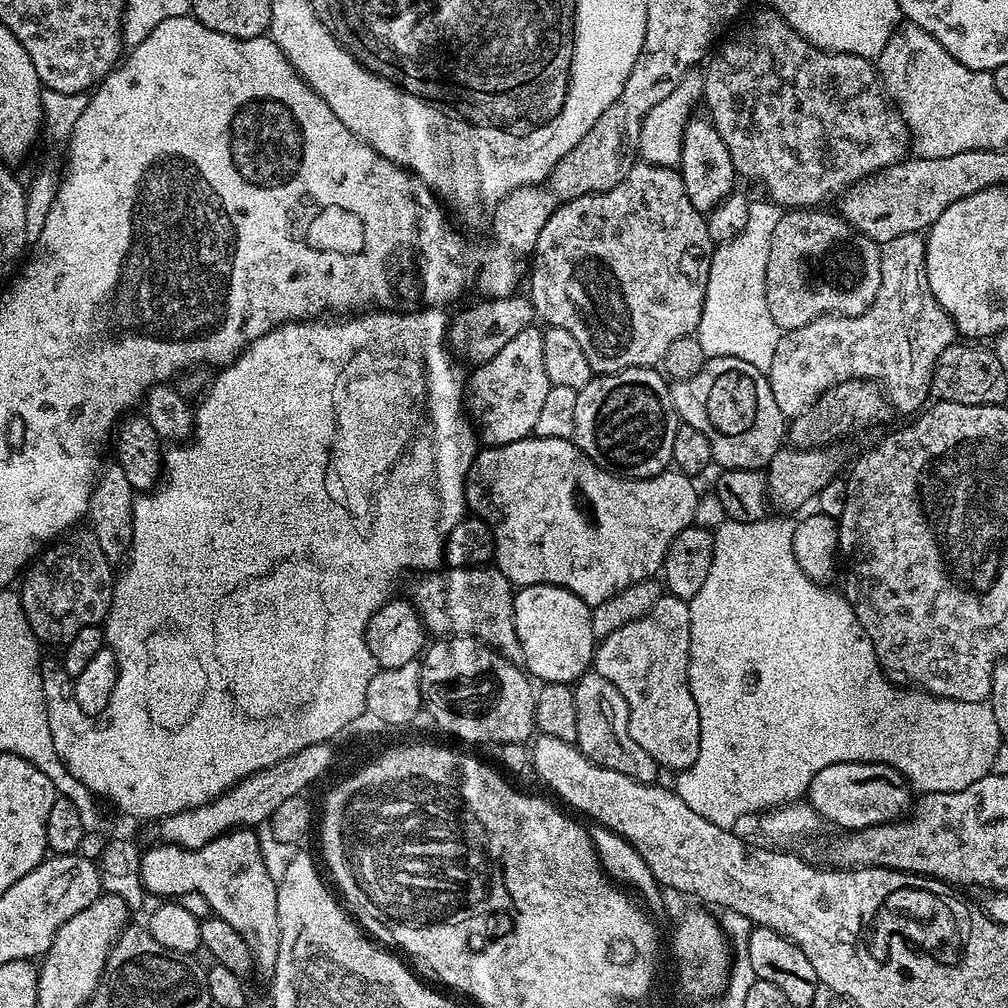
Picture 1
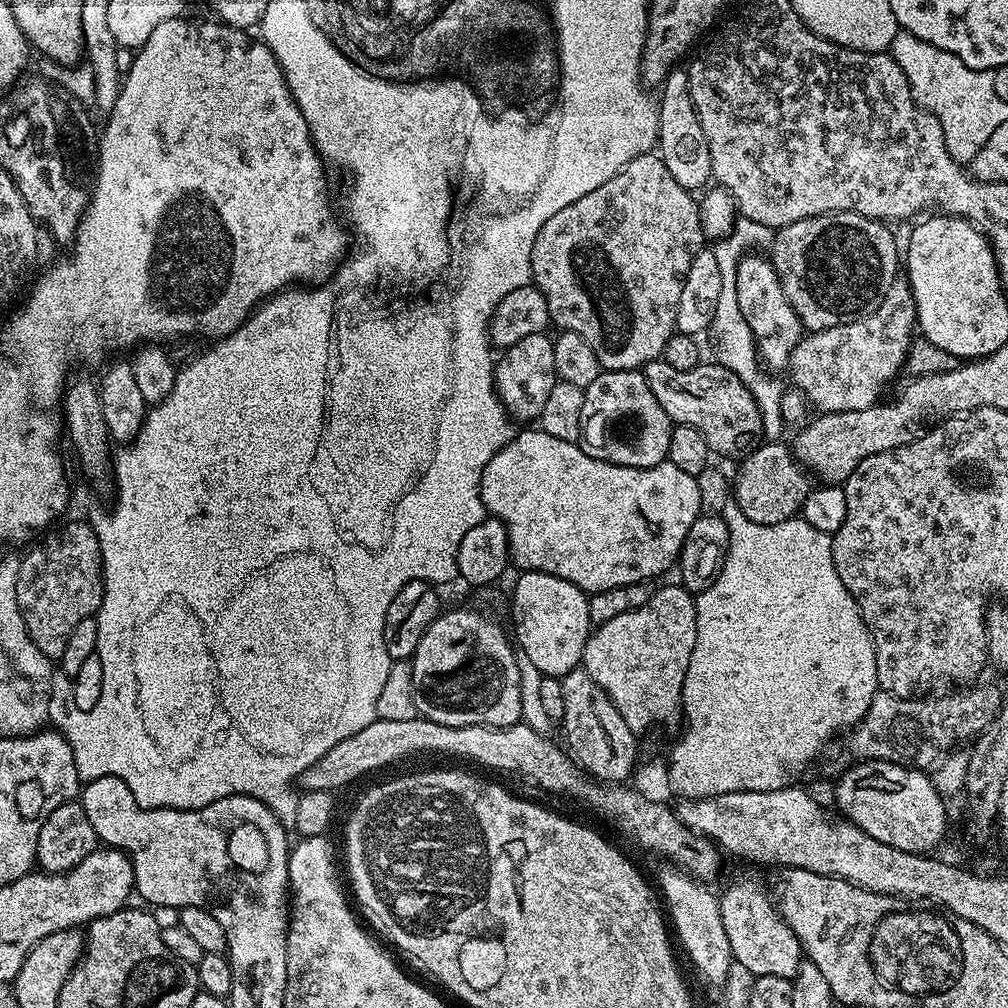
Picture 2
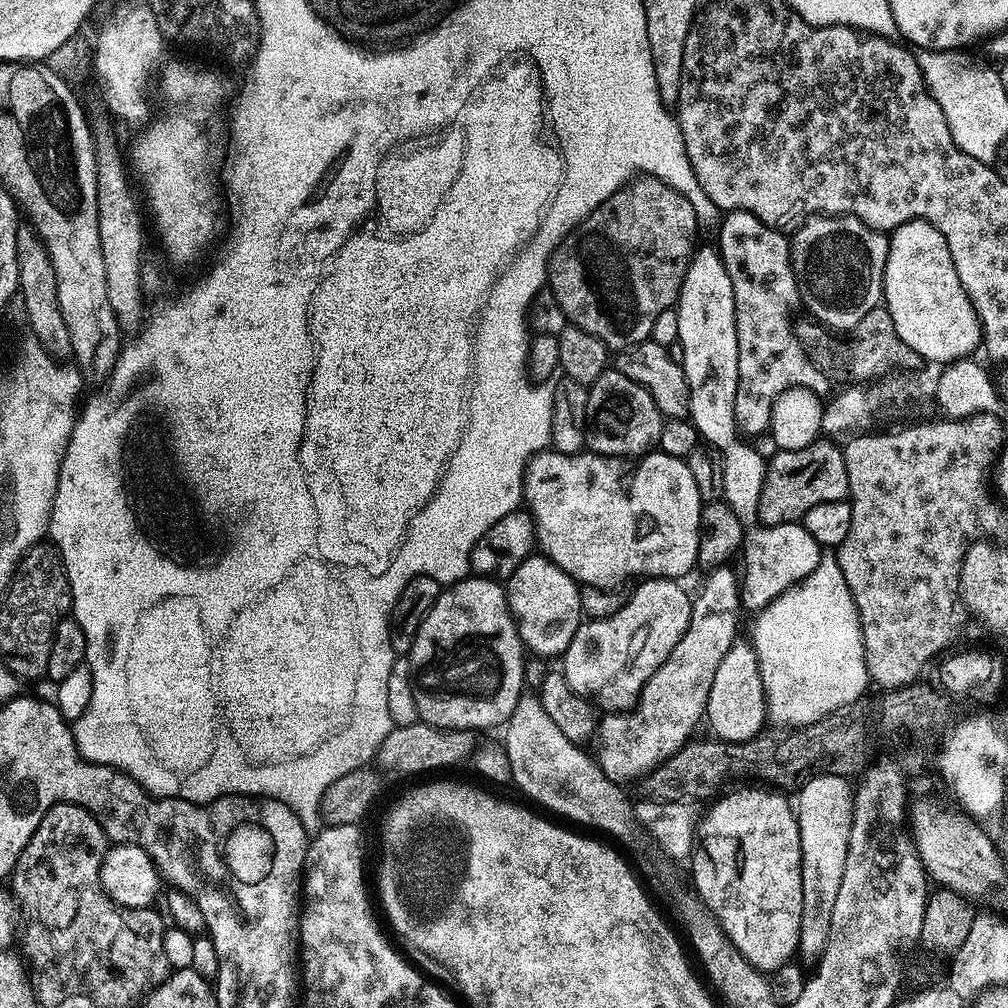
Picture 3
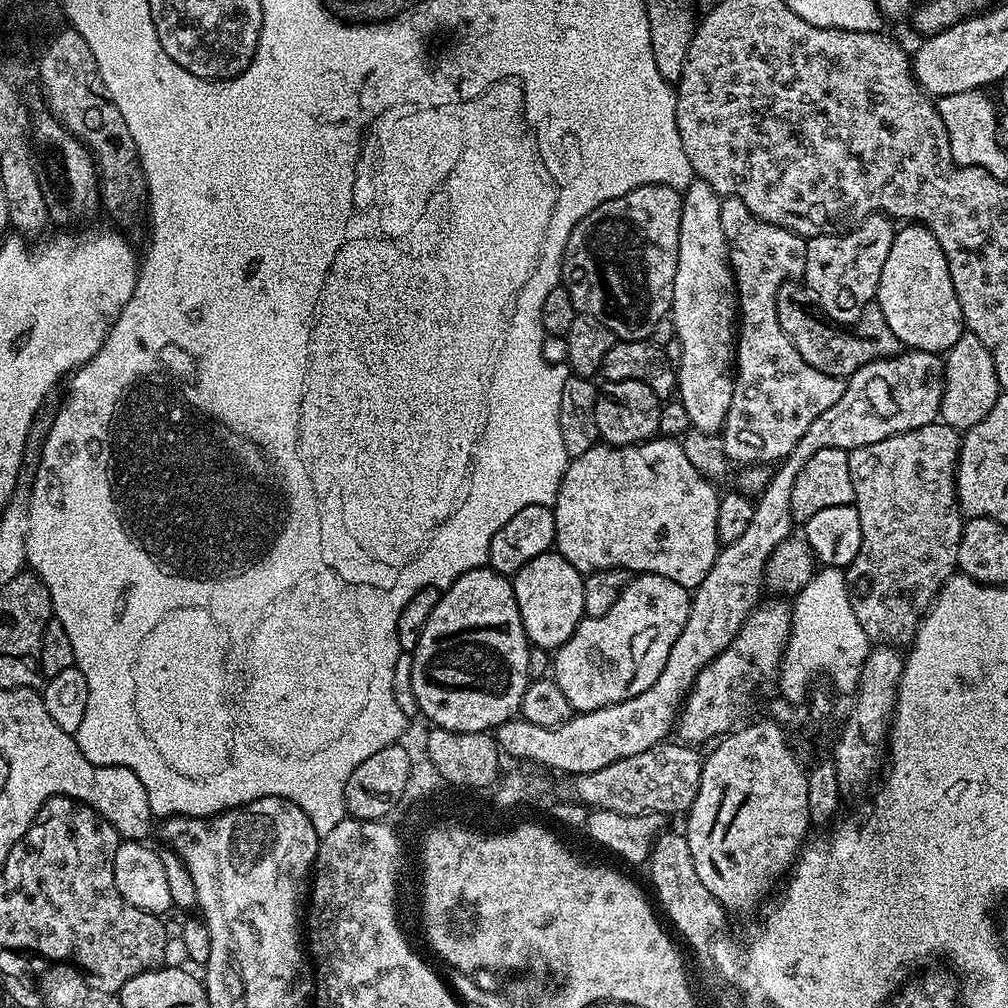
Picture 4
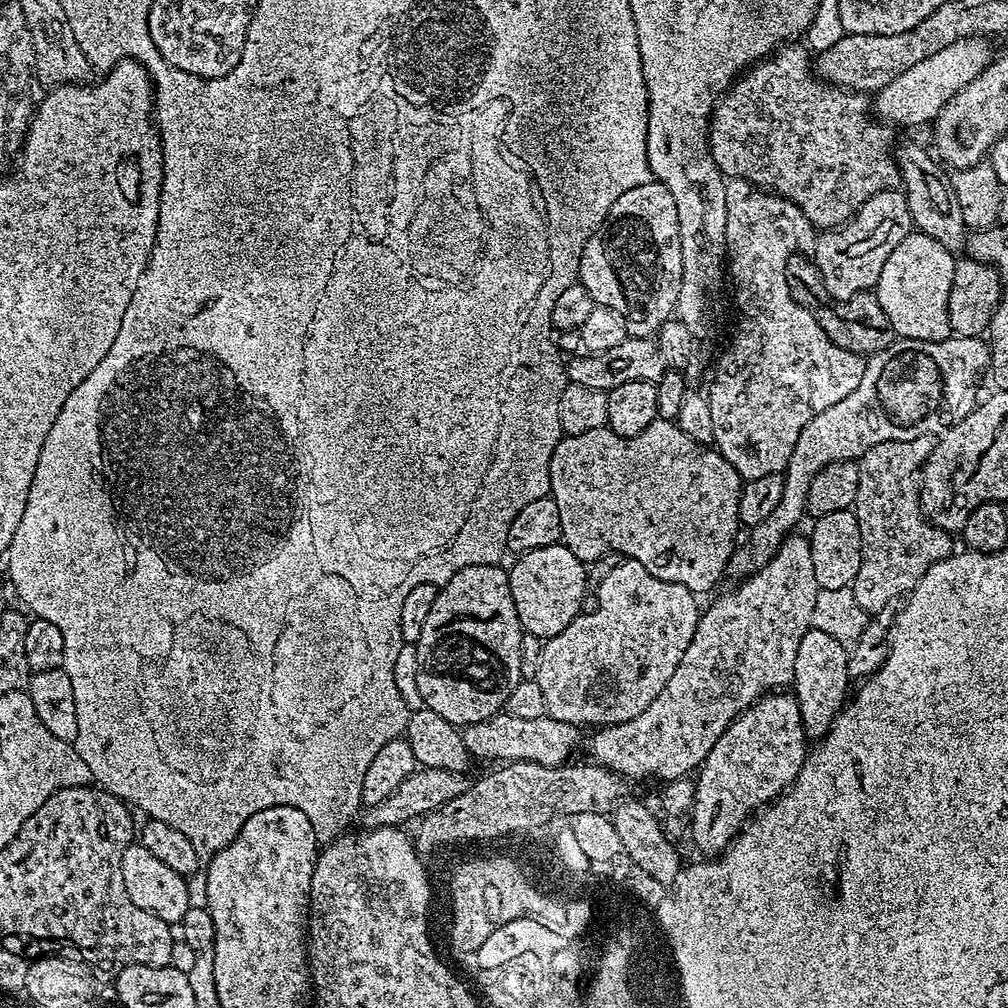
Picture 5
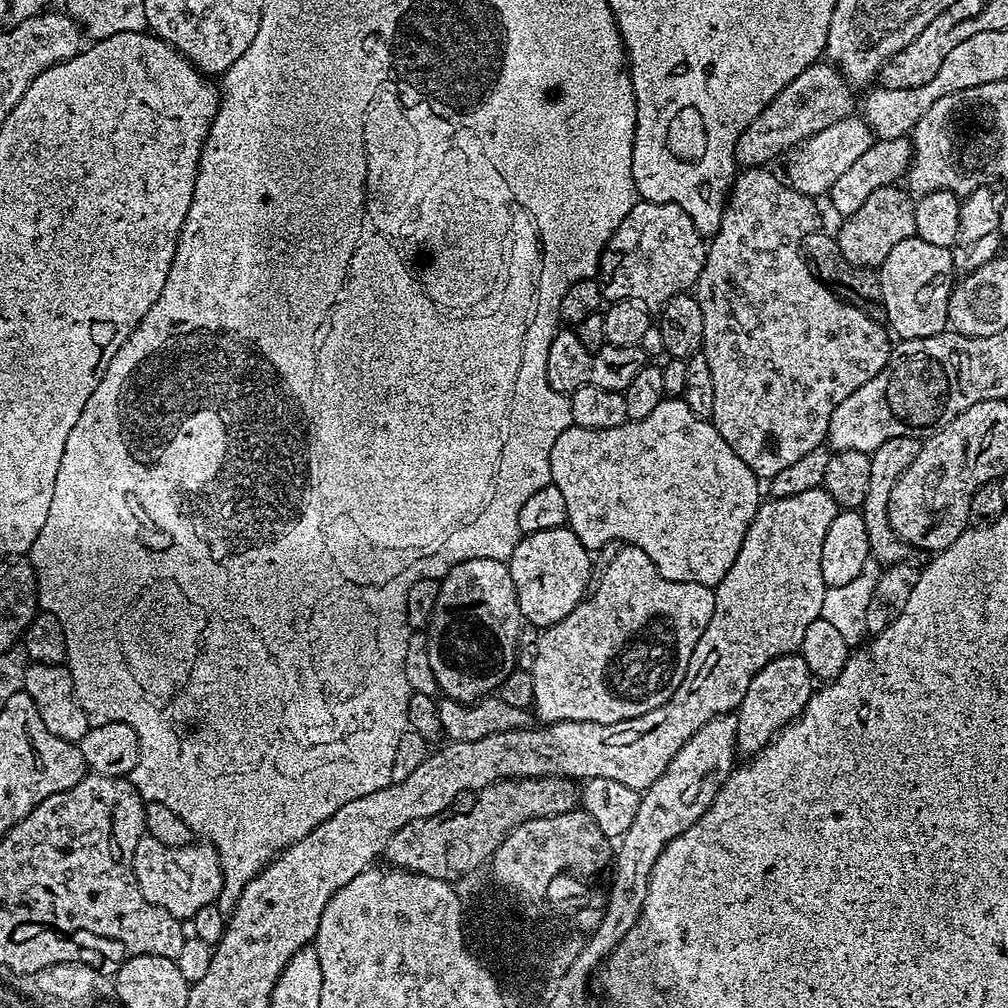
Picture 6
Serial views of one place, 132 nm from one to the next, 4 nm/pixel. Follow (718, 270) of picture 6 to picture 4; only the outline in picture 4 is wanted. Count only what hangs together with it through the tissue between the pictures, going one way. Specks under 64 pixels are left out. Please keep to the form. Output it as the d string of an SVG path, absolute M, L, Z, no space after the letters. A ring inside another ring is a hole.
M733 196L721 199L720 213L722 234L726 234L728 260L732 263L738 293L738 343L730 410L722 429L724 445L729 461L734 456L744 456L744 466L772 466L792 453L794 446L798 446L802 434L806 434L810 422L814 422L818 414L826 414L826 410L830 410L830 406L834 406L834 402L842 398L845 381L814 370L814 366L807 364L802 354L794 350L782 326L778 326L776 295L791 277L788 275L792 272L792 260L802 262L806 258L805 237L782 226L759 220L741 200Z

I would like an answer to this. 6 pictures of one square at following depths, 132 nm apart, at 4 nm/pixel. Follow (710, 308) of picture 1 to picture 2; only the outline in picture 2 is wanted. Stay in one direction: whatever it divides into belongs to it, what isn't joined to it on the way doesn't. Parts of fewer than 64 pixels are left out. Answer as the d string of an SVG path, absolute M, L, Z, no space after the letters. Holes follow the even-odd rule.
M739 217L733 233L729 237L722 239L724 243L728 244L728 256L724 256L724 264L718 264L719 269L722 270L722 289L718 302L716 302L715 314L710 330L711 333L714 332L716 338L717 363L736 373L739 380L750 390L762 418L763 435L769 441L776 442L783 437L781 435L786 430L786 423L781 413L781 398L784 388L776 381L770 379L769 376L771 375L763 370L757 354L753 332L750 330L749 323L742 316L742 310L738 304L736 286L737 266L740 264L741 257L747 252L759 249L756 247L763 243L764 245L769 243L773 235L773 231L766 226L762 226L761 223L754 222L753 219Z

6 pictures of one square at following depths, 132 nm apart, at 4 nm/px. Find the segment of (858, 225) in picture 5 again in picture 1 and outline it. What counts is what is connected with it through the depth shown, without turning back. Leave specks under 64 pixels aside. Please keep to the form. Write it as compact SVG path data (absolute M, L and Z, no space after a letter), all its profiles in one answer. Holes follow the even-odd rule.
M788 210L785 211L783 218L778 222L774 229L774 234L770 238L770 256L766 262L765 290L766 303L770 308L771 317L777 323L781 333L793 332L802 326L806 326L814 318L819 316L857 316L876 301L876 295L880 292L880 283L882 282L882 262L880 254L881 245L870 239L866 234L856 232L849 224L841 219L838 214L832 216L828 212L820 212L824 210Z

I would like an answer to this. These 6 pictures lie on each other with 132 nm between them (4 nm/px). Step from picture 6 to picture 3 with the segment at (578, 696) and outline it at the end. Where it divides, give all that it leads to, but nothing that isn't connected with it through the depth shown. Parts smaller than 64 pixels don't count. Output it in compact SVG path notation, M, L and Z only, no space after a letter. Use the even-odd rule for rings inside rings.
M644 578L637 584L618 614L601 620L585 619L562 657L568 685L608 714L636 707L646 682L678 646L690 622L693 597L684 593L683 583L672 578Z

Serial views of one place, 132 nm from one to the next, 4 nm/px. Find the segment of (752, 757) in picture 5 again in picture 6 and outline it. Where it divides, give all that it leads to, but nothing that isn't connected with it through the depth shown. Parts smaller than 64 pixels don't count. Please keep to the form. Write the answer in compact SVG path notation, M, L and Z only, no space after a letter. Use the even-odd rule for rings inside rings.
M791 652L782 658L774 658L774 662L766 662L766 666L754 674L754 682L750 682L746 698L742 698L740 707L734 713L738 722L737 749L741 753L748 752L744 754L755 754L765 748L781 728L800 717L813 691L813 674L800 654Z

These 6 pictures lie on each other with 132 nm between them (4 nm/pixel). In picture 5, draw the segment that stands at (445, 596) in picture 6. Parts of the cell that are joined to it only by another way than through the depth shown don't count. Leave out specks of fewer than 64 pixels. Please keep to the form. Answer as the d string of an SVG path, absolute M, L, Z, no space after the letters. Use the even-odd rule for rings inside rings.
M479 564L458 570L437 591L434 607L422 626L420 640L415 644L418 654L418 690L424 699L424 707L442 714L446 722L467 726L474 722L486 722L486 718L499 716L510 698L510 690L518 686L522 678L522 642L525 630L520 625L518 610L514 606L514 594L510 594L507 571L500 564Z

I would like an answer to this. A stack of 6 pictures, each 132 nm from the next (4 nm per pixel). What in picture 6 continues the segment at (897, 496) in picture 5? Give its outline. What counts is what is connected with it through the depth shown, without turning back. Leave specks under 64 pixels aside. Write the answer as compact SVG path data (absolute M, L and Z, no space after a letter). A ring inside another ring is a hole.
M907 436L906 438L890 438L878 446L878 450L871 452L870 462L870 486L866 493L866 502L862 509L862 515L866 522L866 534L870 538L870 553L881 565L902 564L913 559L914 549L911 544L901 540L895 530L888 524L888 499L892 487L898 478L914 462L922 443L919 436Z

